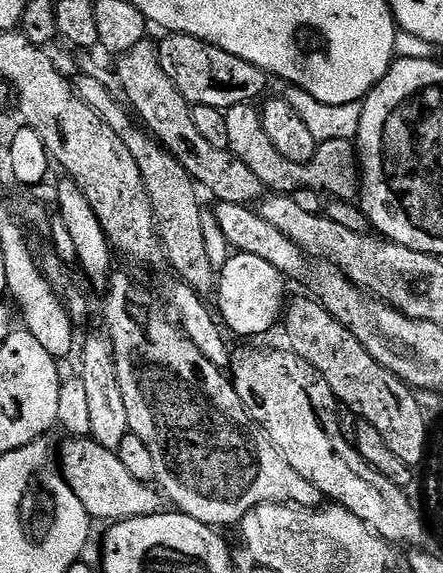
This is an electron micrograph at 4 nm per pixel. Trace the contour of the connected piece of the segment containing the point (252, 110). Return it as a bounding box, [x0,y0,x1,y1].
[225,103,361,202]

